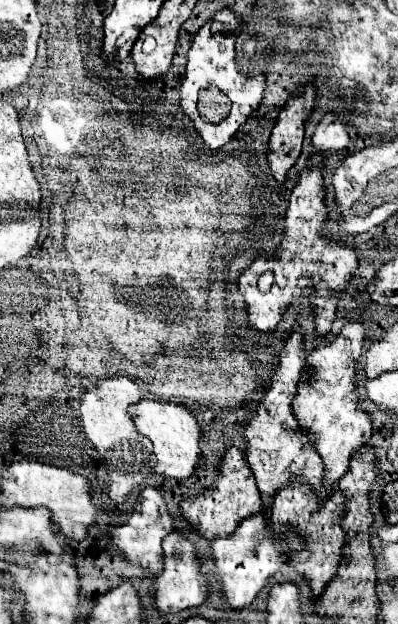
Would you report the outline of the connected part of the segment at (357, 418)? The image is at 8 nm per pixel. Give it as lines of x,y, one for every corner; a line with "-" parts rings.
348,321
326,347
308,353
306,365
314,369
314,379
300,383
298,395
292,403
300,427
310,431
316,443
316,451
326,465
326,493
330,493
334,481
338,481
348,471
352,453
358,451
372,435
372,417
360,407
362,401
358,399
358,389
354,383
356,365
370,331
372,325
366,321

